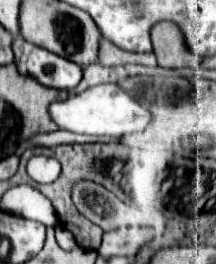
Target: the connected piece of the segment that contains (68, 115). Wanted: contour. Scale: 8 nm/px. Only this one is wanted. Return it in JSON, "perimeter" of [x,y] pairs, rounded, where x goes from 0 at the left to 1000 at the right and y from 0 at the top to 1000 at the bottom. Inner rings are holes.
{"perimeter":[[[514,314],[421,330],[366,360],[329,360],[301,383],[264,383],[227,405],[227,428],[245,458],[273,473],[273,489],[449,511],[449,519],[569,519],[569,511],[644,504],[644,496],[671,496],[708,458],[708,436],[690,428],[690,413],[671,413],[551,322],[514,322]]]}

